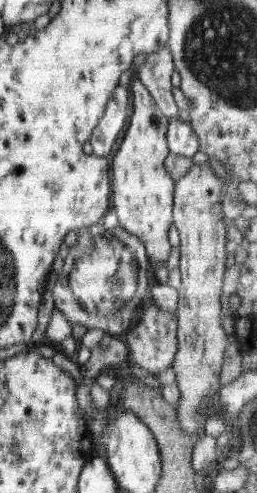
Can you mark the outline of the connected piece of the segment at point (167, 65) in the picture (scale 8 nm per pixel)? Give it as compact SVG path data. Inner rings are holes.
M162 47L147 55L143 65L137 67L139 70L139 82L149 90L155 106L161 110L163 116L168 120L178 119L179 111L173 97L172 74L174 62L171 51Z

